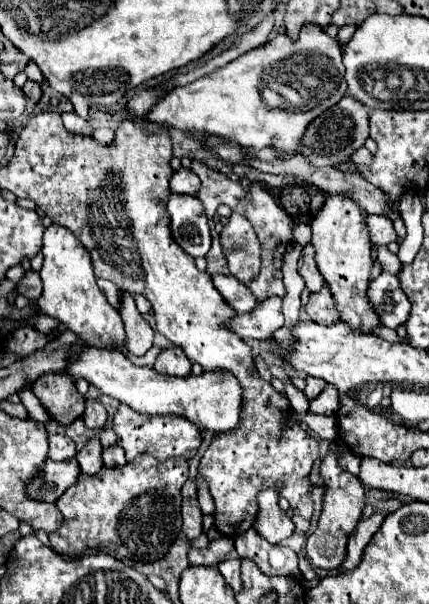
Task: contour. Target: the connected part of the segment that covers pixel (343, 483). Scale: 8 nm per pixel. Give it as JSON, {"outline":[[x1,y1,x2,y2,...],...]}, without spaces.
{"outline":[[338,449,338,451,328,451,328,455,320,461,320,477,326,487,324,503,322,503,318,527,306,541,306,553,312,559,314,567,324,567,324,569,334,569,344,561,348,537,356,529,366,505,362,483,358,481,356,475,340,467,340,457,342,457,342,451]]}

